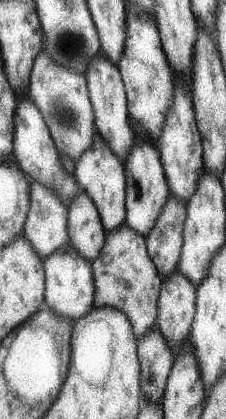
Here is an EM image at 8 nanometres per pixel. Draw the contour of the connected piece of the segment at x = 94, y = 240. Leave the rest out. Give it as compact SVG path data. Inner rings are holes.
M81 189L66 211L68 243L85 260L93 260L100 253L105 233L95 205Z

